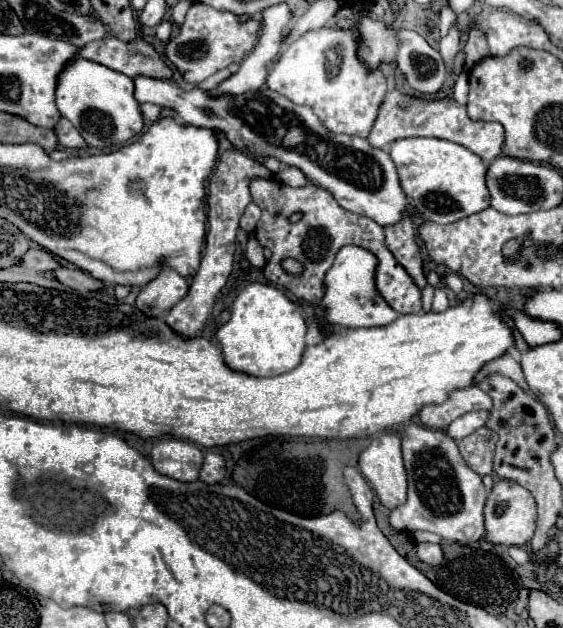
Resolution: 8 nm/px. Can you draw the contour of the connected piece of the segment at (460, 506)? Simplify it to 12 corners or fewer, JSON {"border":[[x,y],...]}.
{"border":[[403,430],[395,530],[485,536],[487,490],[453,438]]}

